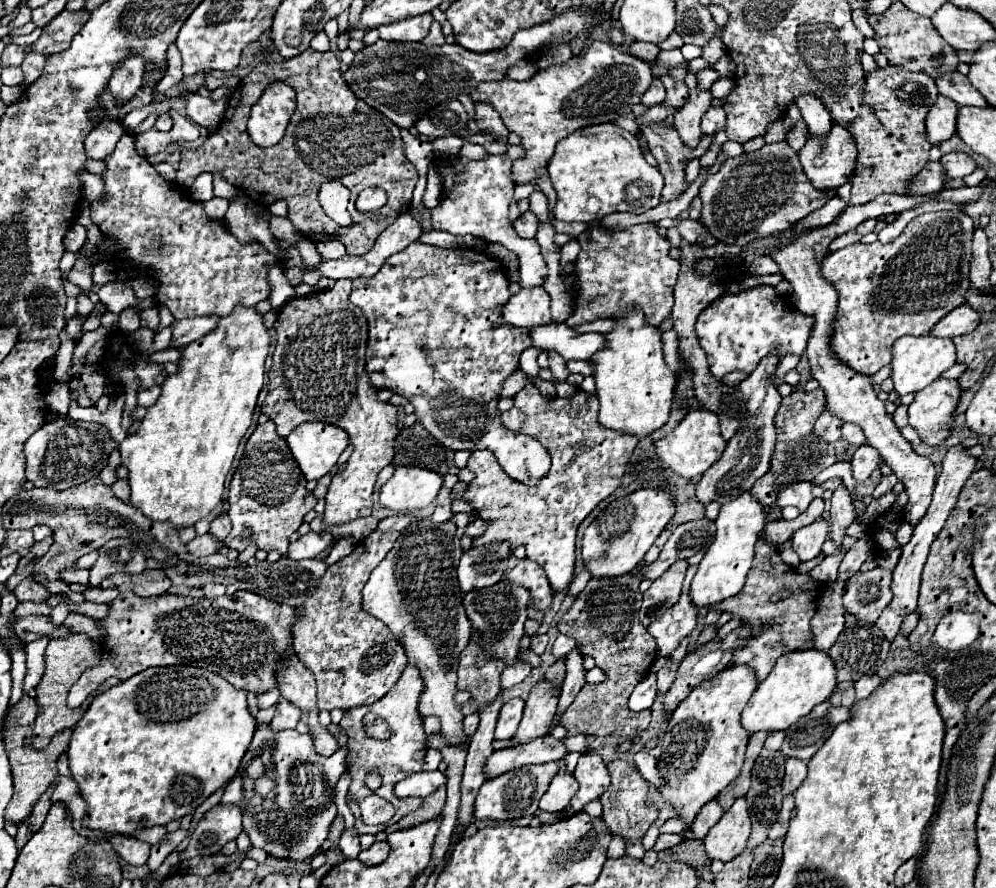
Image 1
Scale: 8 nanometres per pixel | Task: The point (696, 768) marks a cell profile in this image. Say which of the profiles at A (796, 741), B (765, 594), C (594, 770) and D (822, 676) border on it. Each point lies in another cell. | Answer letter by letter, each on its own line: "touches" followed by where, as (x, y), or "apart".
A: apart
B: touches (751, 668)
C: apart
D: touches (744, 708)

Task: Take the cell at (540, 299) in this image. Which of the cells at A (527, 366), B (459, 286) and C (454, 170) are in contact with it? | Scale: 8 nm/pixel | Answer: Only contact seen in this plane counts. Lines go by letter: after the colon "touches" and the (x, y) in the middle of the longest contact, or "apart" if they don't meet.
A: apart
B: touches (506, 322)
C: touches (532, 287)

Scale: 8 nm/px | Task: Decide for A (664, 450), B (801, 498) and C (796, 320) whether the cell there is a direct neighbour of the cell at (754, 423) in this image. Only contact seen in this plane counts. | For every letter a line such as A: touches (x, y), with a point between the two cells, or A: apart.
A: touches (714, 462)
B: apart
C: touches (762, 358)

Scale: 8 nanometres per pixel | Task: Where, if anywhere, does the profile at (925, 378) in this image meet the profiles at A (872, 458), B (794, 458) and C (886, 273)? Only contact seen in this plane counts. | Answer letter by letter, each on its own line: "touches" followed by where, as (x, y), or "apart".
A: apart
B: apart
C: touches (901, 337)

